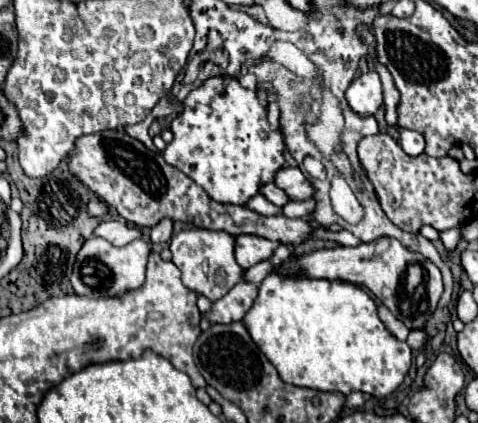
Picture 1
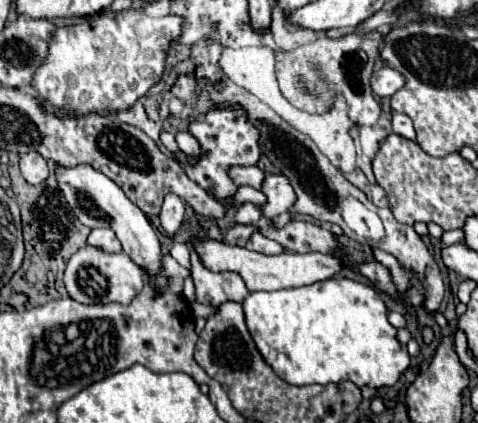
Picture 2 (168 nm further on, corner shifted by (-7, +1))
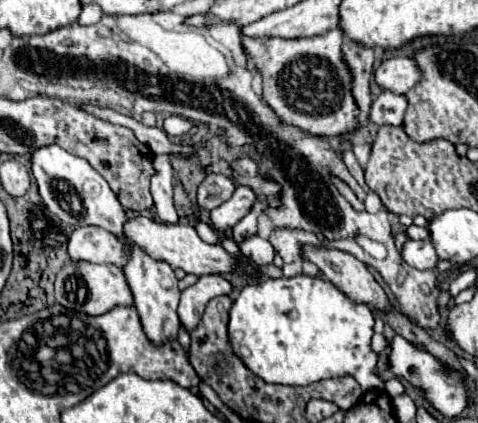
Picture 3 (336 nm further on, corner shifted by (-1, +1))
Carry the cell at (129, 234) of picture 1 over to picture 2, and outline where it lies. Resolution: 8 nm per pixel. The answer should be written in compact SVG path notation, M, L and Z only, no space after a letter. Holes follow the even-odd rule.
M93 229L89 239L87 239L87 243L93 245L93 247L101 247L105 251L111 251L111 253L121 251L119 239L115 237L115 233L111 229Z

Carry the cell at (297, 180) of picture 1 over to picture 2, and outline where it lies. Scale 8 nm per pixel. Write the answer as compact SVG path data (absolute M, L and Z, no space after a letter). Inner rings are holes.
M281 173L267 175L261 191L267 195L267 205L261 207L261 211L269 219L287 213L291 205L295 205L295 189L291 189L291 181Z

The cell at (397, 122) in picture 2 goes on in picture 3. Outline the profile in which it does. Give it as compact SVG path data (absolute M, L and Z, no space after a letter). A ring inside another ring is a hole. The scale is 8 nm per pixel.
M383 89L381 95L377 95L371 103L369 119L375 125L401 125L405 109L407 109L405 95L395 95Z

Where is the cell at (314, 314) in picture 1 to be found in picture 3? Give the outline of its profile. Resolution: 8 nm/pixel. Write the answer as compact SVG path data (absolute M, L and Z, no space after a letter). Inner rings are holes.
M299 275L247 285L229 309L227 333L233 353L245 363L249 371L267 383L311 385L321 379L353 375L363 391L384 390L384 382L375 371L377 353L369 345L373 337L373 321L373 313L367 305L355 305L333 283L319 277Z

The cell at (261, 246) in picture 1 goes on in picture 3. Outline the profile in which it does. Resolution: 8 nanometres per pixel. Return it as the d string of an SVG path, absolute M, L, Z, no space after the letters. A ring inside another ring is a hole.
M253 235L253 237L245 239L239 247L241 247L241 253L249 261L253 261L255 265L259 265L259 267L265 267L265 265L271 265L273 263L273 255L275 255L273 247L271 247L269 241L261 239L259 235Z

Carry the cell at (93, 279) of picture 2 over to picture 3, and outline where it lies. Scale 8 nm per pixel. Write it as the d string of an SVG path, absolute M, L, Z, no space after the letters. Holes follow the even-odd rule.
M69 261L55 279L55 301L67 309L85 313L85 315L101 315L113 307L131 307L133 295L123 275L123 269L115 265L95 265L87 261Z

